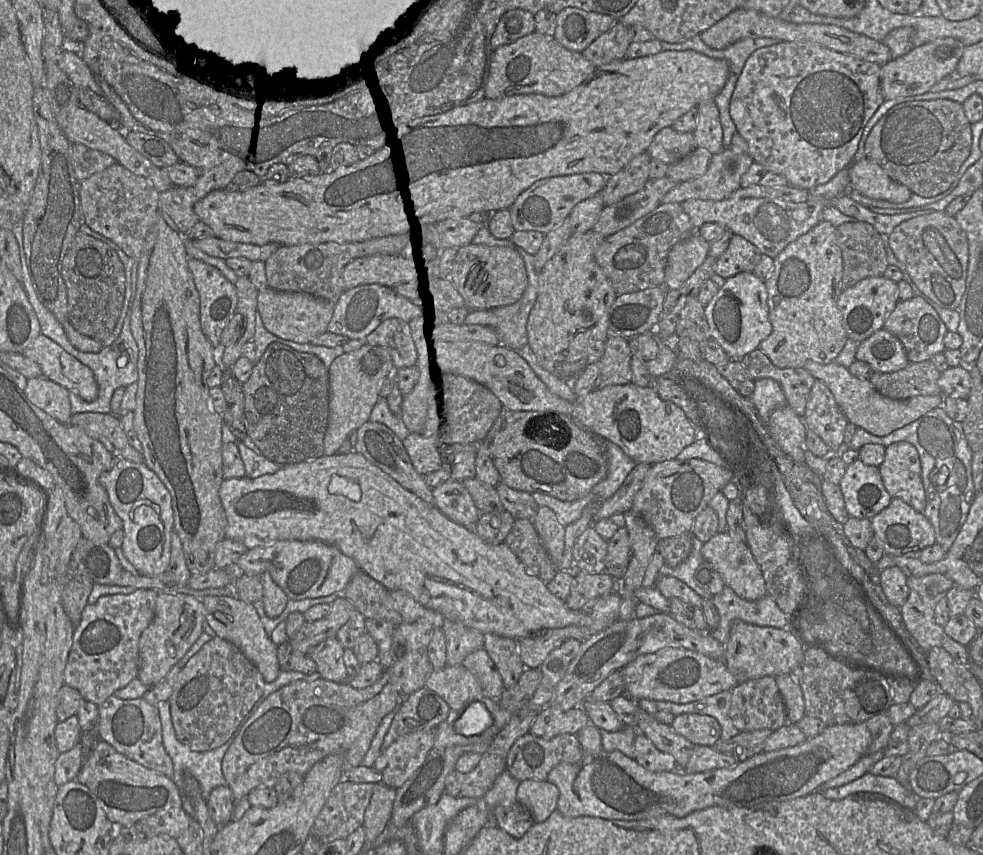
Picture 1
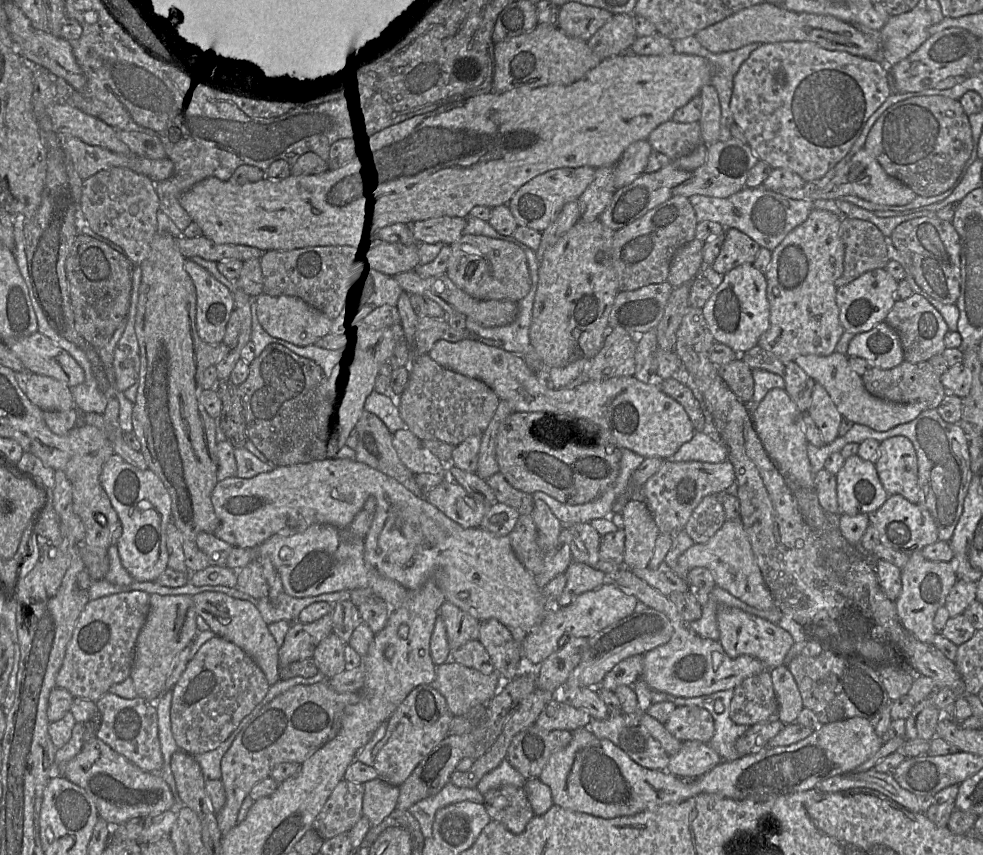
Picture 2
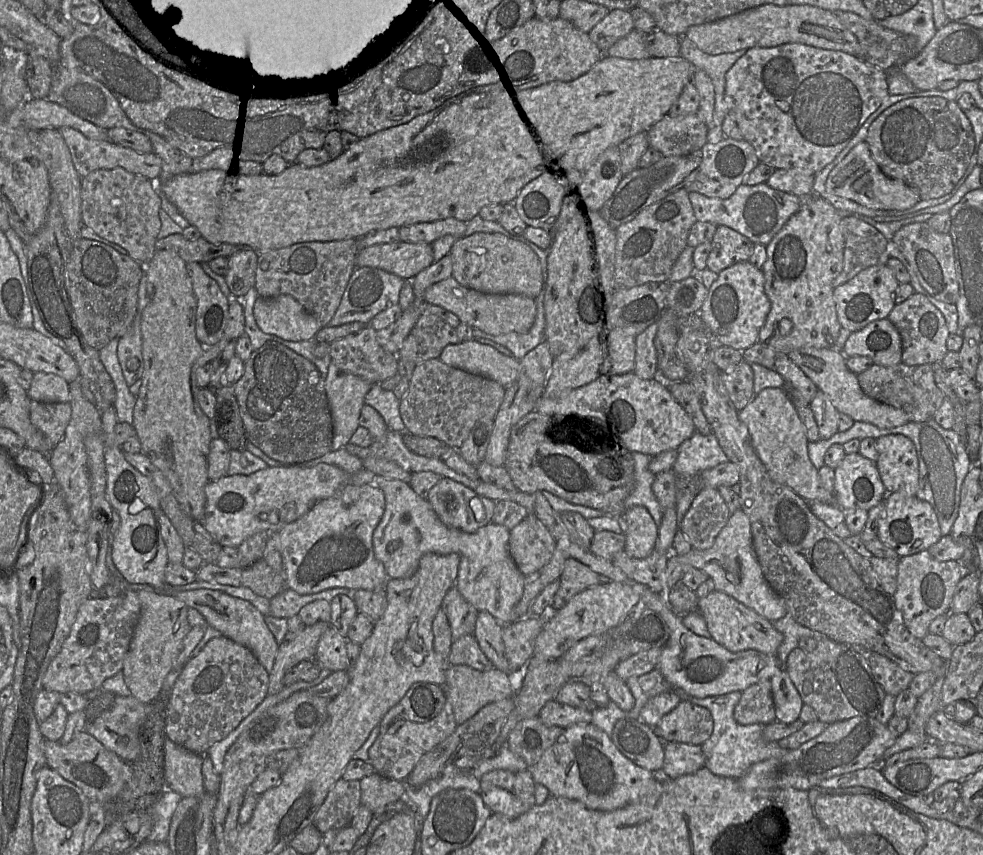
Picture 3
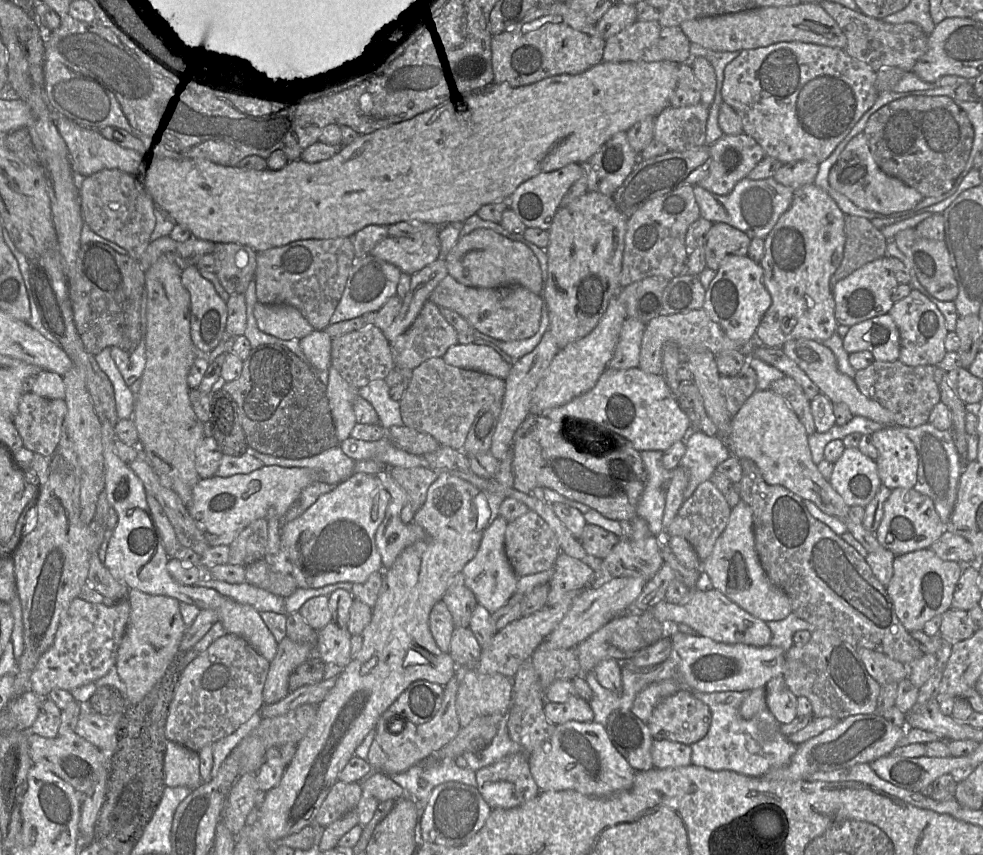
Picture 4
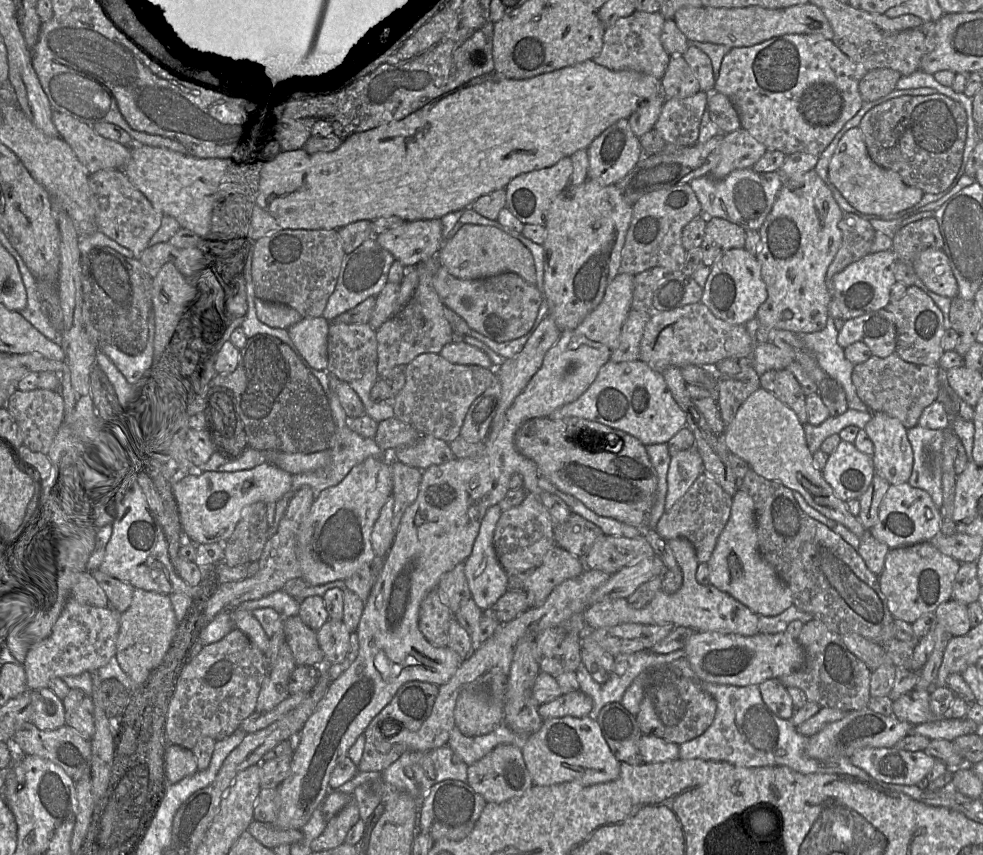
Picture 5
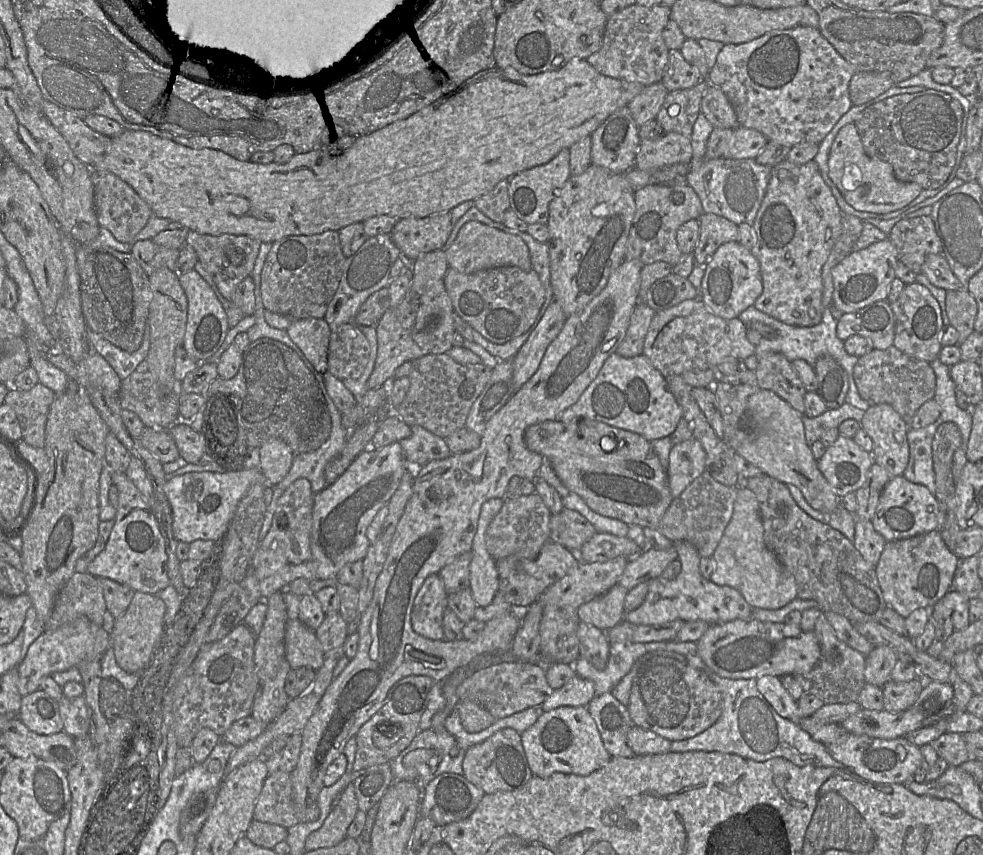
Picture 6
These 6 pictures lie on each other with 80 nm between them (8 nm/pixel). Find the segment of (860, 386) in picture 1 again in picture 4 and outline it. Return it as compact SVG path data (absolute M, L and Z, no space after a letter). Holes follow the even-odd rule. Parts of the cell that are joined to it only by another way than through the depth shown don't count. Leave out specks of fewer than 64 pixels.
M808 339L789 340L782 346L784 353L793 360L801 370L826 395L832 403L844 403L854 416L863 416L884 425L894 424L894 415L876 401L864 396L858 389L854 378L839 371L832 350L822 343Z

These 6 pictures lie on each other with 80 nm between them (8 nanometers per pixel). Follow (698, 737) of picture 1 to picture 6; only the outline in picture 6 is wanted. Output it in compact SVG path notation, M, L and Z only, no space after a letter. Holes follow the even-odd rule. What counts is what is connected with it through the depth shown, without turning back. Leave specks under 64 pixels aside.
M650 652L636 661L632 669L635 669L636 675L632 682L627 709L636 726L670 741L679 741L700 734L721 716L724 702L720 689L709 678L708 673L690 665L684 655L676 652Z

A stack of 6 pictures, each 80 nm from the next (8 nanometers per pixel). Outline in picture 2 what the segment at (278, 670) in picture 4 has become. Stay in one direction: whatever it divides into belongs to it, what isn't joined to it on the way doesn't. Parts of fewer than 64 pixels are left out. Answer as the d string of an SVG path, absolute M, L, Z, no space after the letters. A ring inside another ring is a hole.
M332 612L312 623L295 621L279 648L280 668L313 657L318 644L333 632Z

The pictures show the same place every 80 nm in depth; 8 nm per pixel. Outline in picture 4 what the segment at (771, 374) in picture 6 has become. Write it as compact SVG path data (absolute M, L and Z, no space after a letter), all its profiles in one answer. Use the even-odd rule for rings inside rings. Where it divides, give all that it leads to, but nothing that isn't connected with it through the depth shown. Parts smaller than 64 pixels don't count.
M785 375L783 378L773 381L769 389L785 399L804 425L808 435L816 432L810 400L792 377Z

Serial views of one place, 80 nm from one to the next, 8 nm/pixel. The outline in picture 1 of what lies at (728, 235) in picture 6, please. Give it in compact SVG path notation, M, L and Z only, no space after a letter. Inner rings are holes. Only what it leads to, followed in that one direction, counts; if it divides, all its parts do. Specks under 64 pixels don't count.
M733 234L725 252L716 259L715 274L727 279L741 272L753 272L761 256L761 251L754 244Z

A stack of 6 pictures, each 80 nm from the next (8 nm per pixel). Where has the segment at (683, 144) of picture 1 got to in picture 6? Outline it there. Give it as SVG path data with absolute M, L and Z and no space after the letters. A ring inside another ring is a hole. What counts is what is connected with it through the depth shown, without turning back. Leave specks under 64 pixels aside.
M702 79L691 88L668 92L656 118L664 132L676 132L691 137L708 86L709 82Z

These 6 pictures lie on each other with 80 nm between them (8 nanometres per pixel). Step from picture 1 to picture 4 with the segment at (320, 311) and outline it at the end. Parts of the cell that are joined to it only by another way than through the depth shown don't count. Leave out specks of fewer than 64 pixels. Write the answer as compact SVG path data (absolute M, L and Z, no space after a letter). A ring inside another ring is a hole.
M257 300L253 314L260 331L281 340L300 340L315 330L301 312L287 304L262 304Z

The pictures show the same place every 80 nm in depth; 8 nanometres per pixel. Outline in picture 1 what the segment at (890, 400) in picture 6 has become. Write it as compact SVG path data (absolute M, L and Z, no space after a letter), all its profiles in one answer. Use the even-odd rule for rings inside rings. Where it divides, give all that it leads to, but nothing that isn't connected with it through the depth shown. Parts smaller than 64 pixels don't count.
M930 360L923 362L909 362L909 364L895 372L874 372L869 381L875 390L882 396L894 399L905 400L915 396L941 395L942 391L938 385L940 372Z

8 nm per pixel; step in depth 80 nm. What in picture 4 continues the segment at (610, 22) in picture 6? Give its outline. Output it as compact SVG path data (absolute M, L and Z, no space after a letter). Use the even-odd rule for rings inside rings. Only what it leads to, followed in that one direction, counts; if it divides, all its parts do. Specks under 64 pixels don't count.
M637 20L605 41L603 61L621 63L664 60L658 46L661 29L658 21Z

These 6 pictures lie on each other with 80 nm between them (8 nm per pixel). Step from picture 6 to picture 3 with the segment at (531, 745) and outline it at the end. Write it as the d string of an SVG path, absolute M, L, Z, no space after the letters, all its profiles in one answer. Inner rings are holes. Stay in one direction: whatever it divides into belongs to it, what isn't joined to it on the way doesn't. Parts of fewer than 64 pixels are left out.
M592 723L565 728L529 771L534 782L544 785L550 796L576 800L599 811L616 810L649 796L658 790L661 783L660 774L634 764L616 748L604 731Z

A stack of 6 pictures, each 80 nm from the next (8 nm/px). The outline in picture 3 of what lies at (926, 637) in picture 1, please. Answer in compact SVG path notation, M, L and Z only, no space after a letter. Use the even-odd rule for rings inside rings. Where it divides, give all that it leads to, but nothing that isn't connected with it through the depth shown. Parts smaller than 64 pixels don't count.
M928 550L900 557L897 562L897 587L894 604L901 613L909 632L922 639L929 631L932 620L941 614L950 614L950 604L960 579L965 575L962 564L955 560L938 561Z

